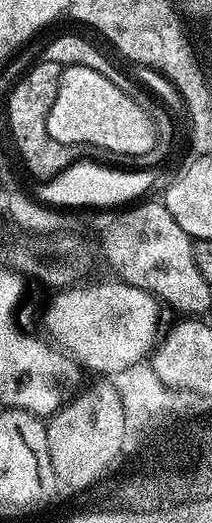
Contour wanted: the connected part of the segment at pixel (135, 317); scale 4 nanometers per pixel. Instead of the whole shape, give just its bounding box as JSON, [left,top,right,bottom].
[44,280,162,376]

